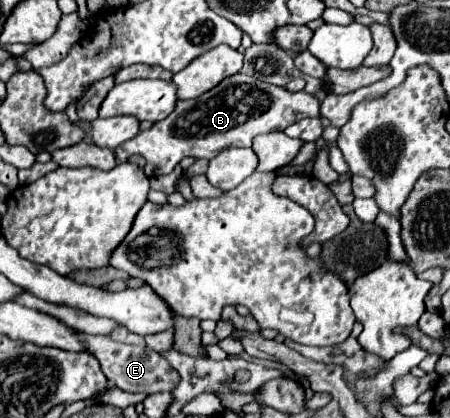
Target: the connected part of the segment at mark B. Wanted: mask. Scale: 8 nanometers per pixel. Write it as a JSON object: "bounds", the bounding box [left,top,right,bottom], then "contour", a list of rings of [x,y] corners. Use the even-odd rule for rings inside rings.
{"bounds":[114,73,320,175],"contour":[[[236,73],[220,81],[208,93],[196,99],[178,99],[176,109],[162,121],[156,121],[150,129],[140,131],[134,139],[114,149],[118,161],[126,161],[130,155],[142,155],[146,159],[146,175],[168,175],[184,157],[212,159],[228,147],[250,147],[252,137],[268,131],[284,131],[304,117],[318,117],[320,103],[314,95],[304,91],[290,93],[284,87],[256,81],[244,73]]]}

